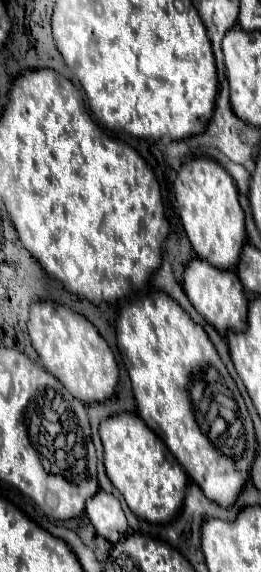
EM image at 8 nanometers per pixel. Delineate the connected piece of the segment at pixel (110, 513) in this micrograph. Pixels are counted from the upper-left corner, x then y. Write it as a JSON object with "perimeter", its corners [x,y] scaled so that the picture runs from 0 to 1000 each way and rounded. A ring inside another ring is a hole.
{"perimeter":[[[379,857],[349,874],[333,874],[333,902],[364,927],[425,951],[479,944],[487,909],[456,874],[433,864]]]}

